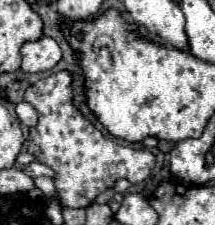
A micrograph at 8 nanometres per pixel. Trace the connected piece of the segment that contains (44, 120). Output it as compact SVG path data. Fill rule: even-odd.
M55 72L27 88L25 102L29 102L39 116L37 126L29 128L27 150L35 156L37 162L49 166L55 172L53 182L63 208L87 208L99 194L113 188L119 178L127 178L131 184L143 182L151 174L157 158L149 150L135 150L103 136L103 132L73 106L71 84L73 74ZM53 140L63 142L53 148Z

